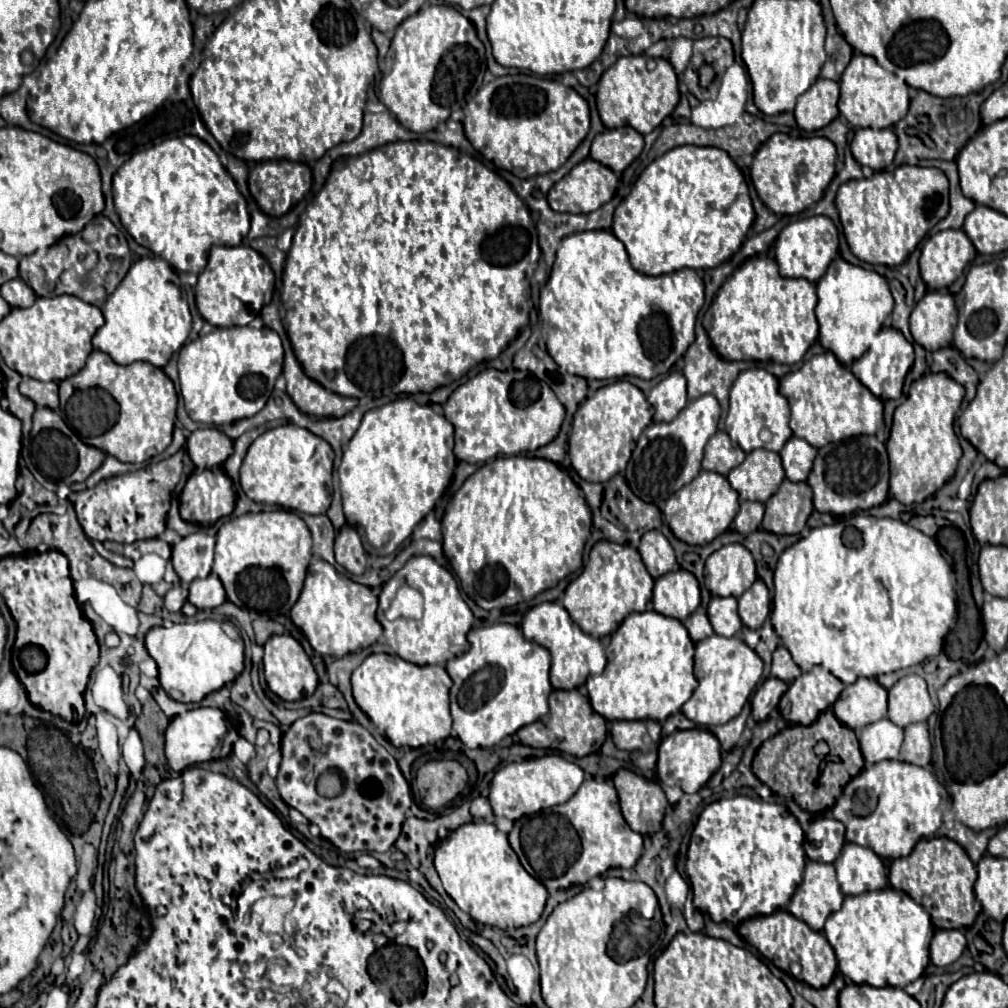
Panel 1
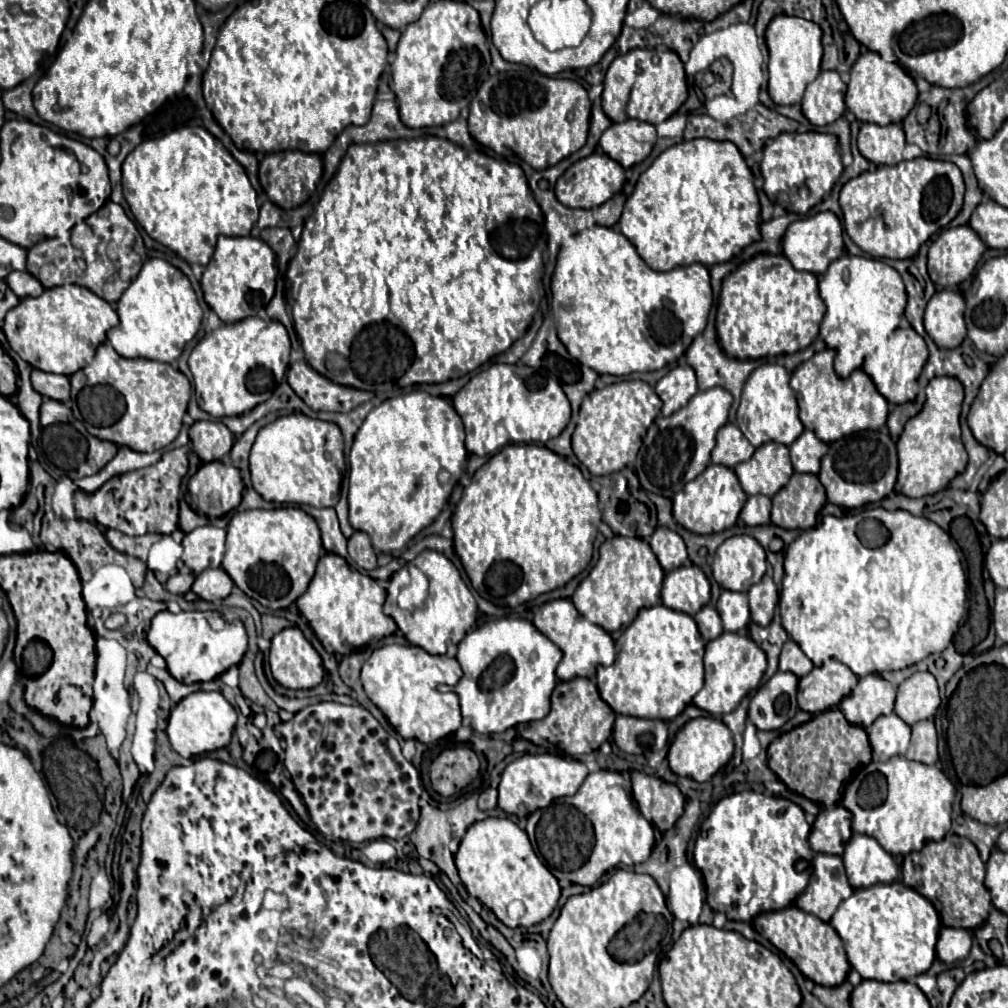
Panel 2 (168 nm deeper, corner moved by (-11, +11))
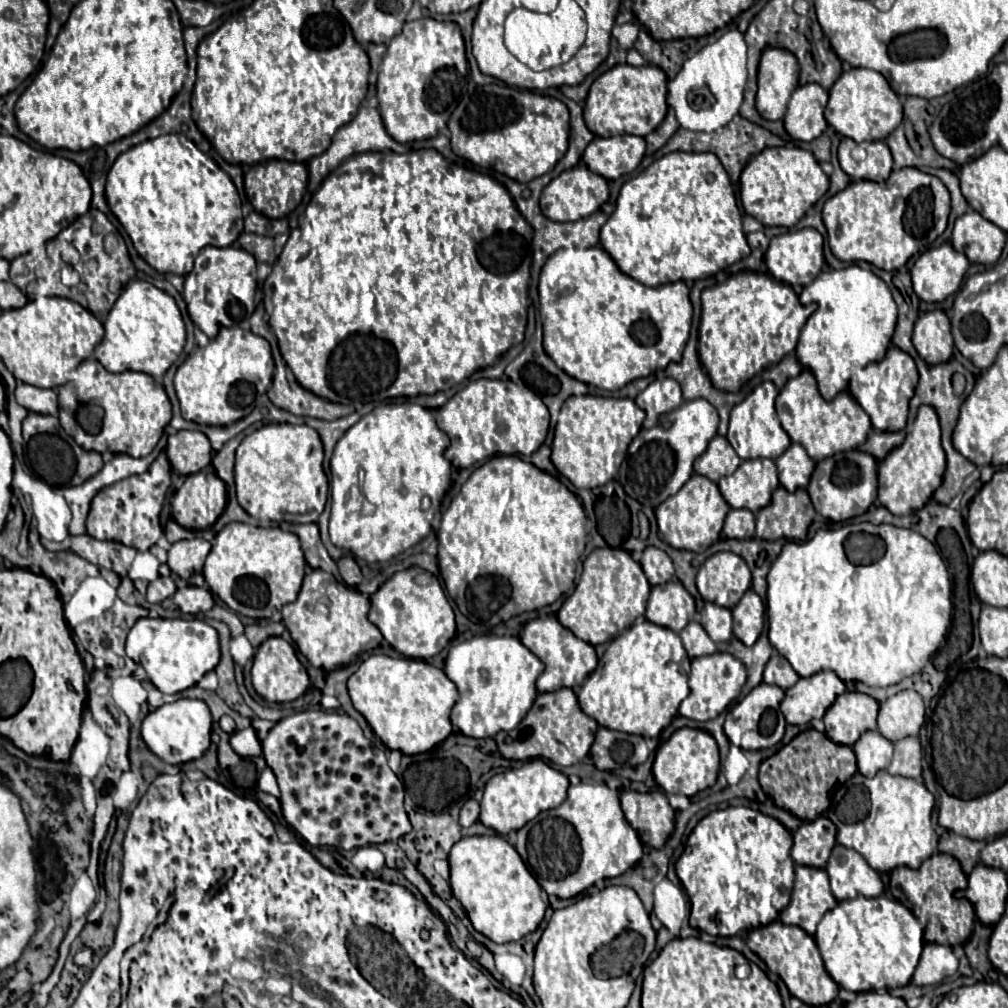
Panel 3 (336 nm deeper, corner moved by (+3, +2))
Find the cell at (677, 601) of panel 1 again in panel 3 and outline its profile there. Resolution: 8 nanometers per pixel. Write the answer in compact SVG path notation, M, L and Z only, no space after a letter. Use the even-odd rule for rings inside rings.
M666 582L650 590L646 618L658 626L680 632L694 618L694 598L680 582Z

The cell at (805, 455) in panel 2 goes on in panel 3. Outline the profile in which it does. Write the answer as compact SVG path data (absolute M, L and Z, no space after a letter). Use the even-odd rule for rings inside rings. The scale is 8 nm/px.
M794 442L782 456L776 458L780 484L794 492L798 488L806 488L810 482L810 474L814 470L814 460L806 454L806 450Z

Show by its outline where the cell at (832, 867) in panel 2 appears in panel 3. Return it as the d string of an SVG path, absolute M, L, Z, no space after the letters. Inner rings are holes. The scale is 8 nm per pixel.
M796 866L790 904L780 912L780 920L790 926L800 926L812 936L822 916L838 904L840 902L832 896L824 868Z

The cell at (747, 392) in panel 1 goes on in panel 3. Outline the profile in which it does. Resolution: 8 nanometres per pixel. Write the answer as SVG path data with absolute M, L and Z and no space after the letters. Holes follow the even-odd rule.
M762 382L758 384L740 404L736 404L730 412L730 424L728 424L728 442L736 450L736 454L746 460L746 458L772 458L776 460L788 446L790 446L790 436L784 432L774 400L778 396L778 388L772 382Z

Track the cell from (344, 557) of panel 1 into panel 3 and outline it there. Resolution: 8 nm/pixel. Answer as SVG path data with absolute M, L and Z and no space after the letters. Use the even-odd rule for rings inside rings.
M342 556L342 558L338 560L338 570L340 570L342 580L344 580L348 586L358 586L358 584L360 584L362 572L360 572L360 568L358 568L358 564L356 564L354 558Z

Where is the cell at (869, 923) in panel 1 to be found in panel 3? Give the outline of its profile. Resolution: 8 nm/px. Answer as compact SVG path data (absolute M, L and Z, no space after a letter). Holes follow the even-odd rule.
M886 896L840 902L818 924L814 940L820 948L828 974L848 992L870 992L906 986L916 970L924 930L916 916L896 900Z

